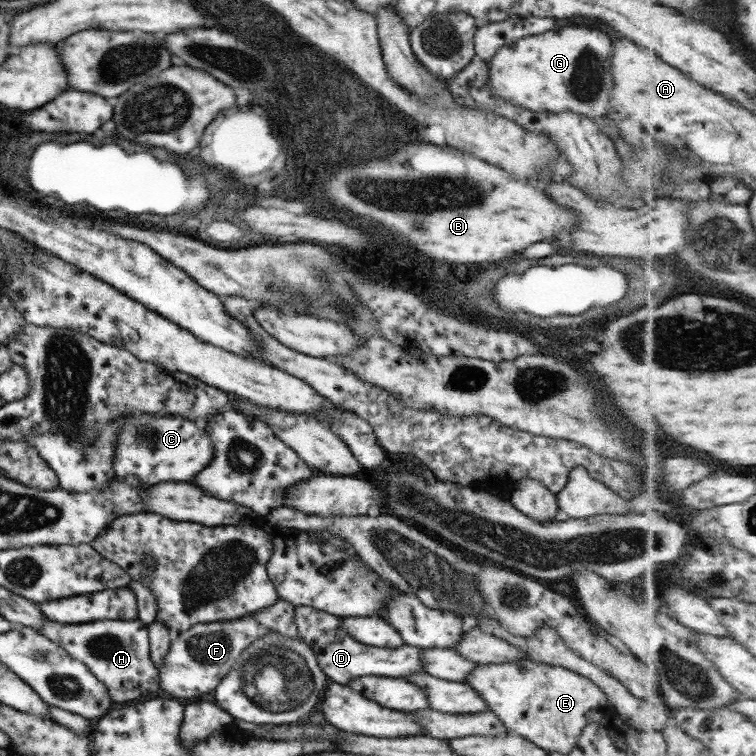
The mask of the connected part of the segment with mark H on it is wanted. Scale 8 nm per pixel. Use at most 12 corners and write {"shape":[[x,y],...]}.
{"shape":[[139,620],[39,632],[82,662],[111,702],[155,698],[158,670]]}

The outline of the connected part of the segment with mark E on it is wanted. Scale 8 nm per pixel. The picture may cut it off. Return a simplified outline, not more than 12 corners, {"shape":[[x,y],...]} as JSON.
{"shape":[[529,659],[463,682],[507,732],[567,754],[602,721],[588,678]]}

